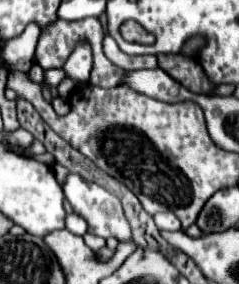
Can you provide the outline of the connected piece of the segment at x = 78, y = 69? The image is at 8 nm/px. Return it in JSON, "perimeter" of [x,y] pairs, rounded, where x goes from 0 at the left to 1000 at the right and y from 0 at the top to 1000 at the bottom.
{"perimeter":[[[322,162],[322,176],[272,218],[264,246],[314,289],[364,289],[372,254],[381,254],[381,225],[389,218],[381,218],[381,190],[372,190],[372,162]]]}

